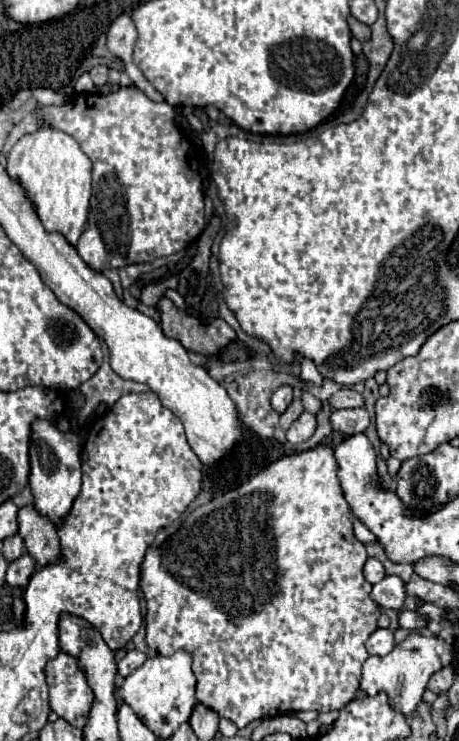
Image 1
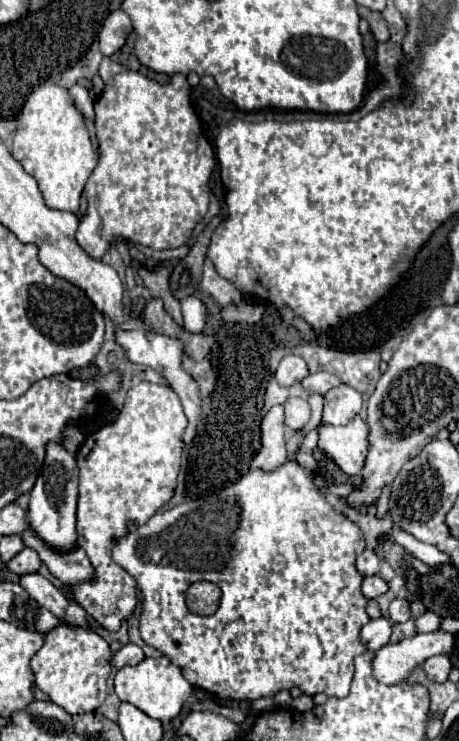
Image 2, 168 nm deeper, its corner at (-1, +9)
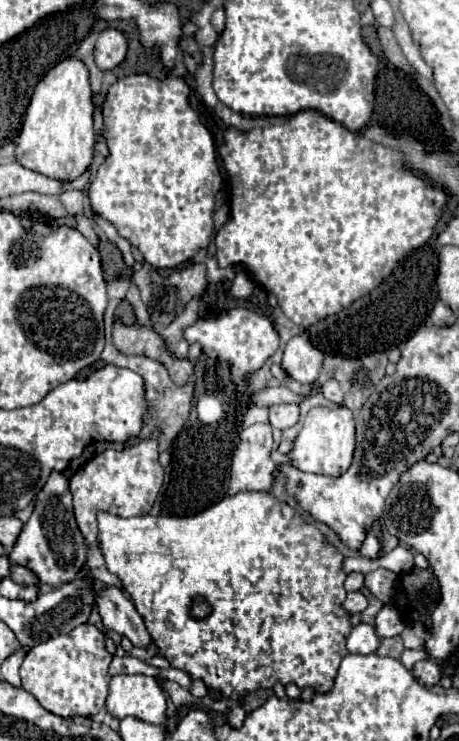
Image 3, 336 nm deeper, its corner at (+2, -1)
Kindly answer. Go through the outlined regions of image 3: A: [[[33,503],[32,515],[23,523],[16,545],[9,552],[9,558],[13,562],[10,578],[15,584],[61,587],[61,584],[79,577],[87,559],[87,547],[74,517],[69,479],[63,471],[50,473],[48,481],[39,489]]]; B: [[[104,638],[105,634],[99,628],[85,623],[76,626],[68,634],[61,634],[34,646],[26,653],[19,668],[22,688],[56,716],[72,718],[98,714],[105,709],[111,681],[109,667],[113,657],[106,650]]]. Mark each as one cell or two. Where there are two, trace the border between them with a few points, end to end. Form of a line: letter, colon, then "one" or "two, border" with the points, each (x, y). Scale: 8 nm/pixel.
A: two, border (13, 564), (20, 563), (27, 567), (40, 583)
B: one

